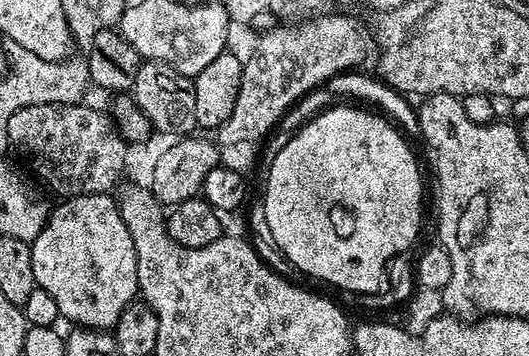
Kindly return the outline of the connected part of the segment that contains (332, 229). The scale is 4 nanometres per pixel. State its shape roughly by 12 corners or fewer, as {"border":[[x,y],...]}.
{"border":[[362,106],[293,133],[260,203],[286,260],[377,293],[422,228],[407,137]]}

